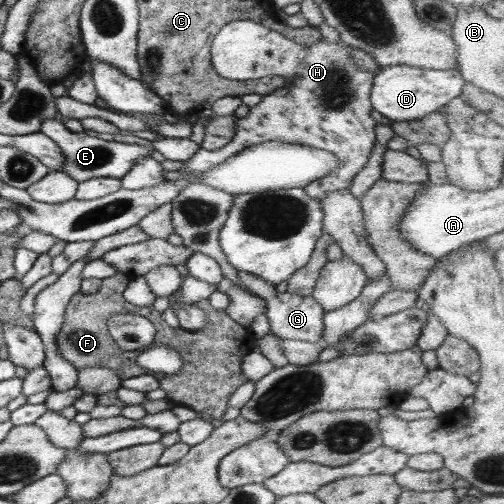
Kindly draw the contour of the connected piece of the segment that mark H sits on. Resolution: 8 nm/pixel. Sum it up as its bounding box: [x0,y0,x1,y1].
[180,19,377,202]

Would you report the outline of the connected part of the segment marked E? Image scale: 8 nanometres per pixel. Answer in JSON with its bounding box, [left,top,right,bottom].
[39,118,155,183]

